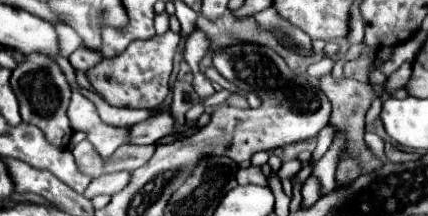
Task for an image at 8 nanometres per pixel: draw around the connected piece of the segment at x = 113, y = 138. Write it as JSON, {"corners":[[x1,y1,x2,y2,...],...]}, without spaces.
{"corners":[[73,91,71,105,67,109,67,117,71,121,71,127,75,131,83,131,87,135,87,141,91,141,103,159,107,159,119,145,123,145,129,129,111,127,101,121,97,107,93,101,83,97,81,93]]}

